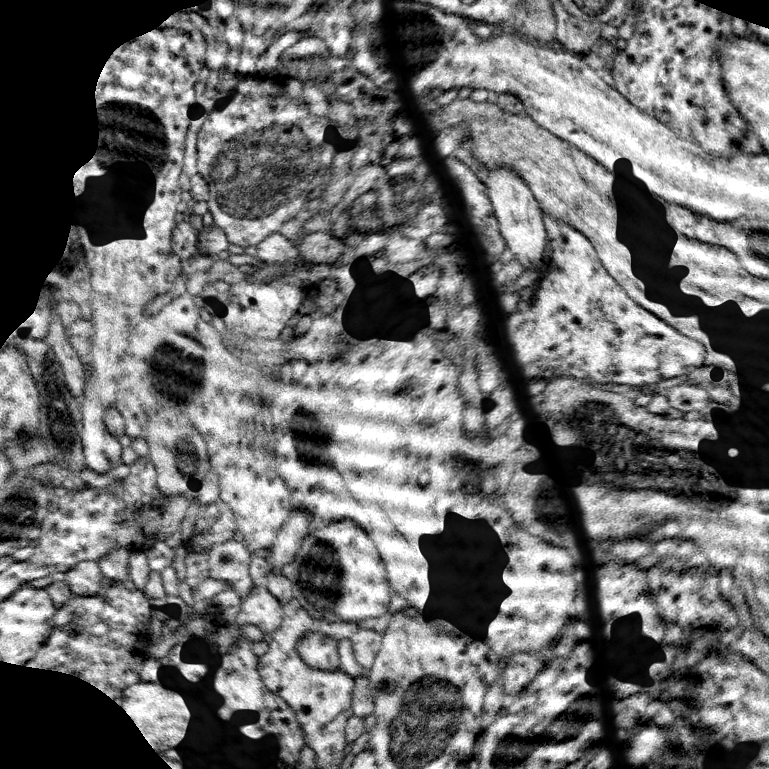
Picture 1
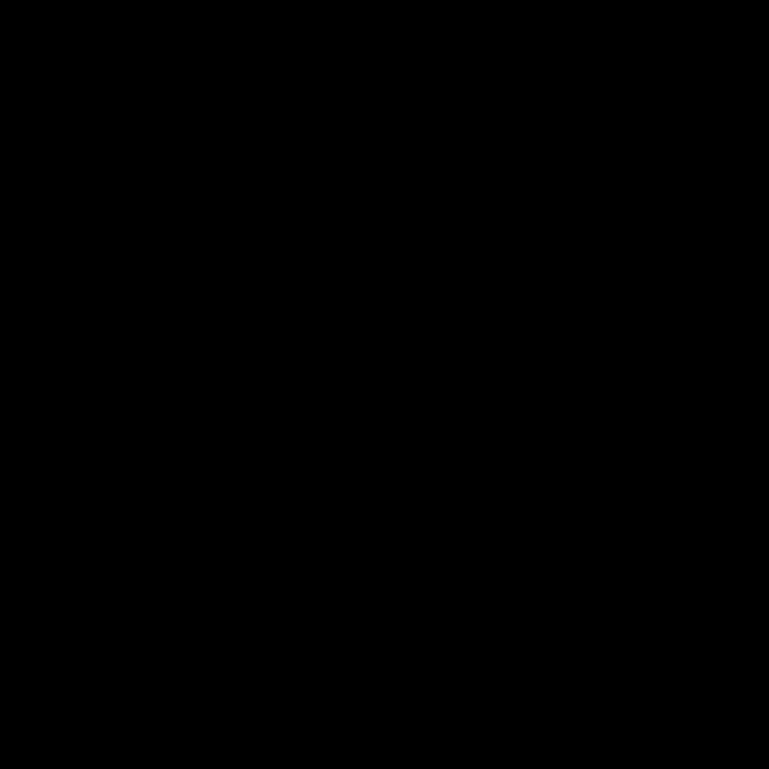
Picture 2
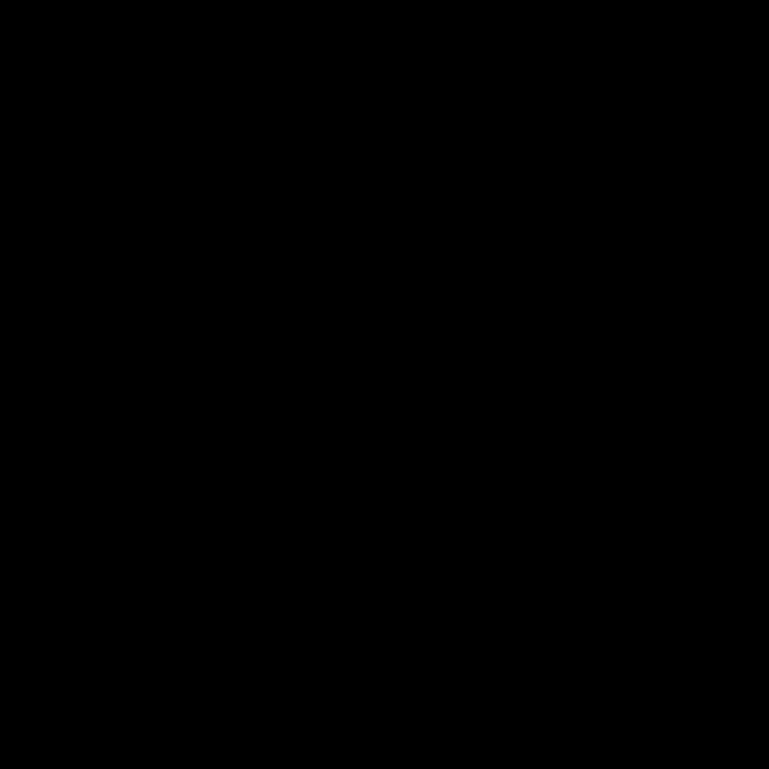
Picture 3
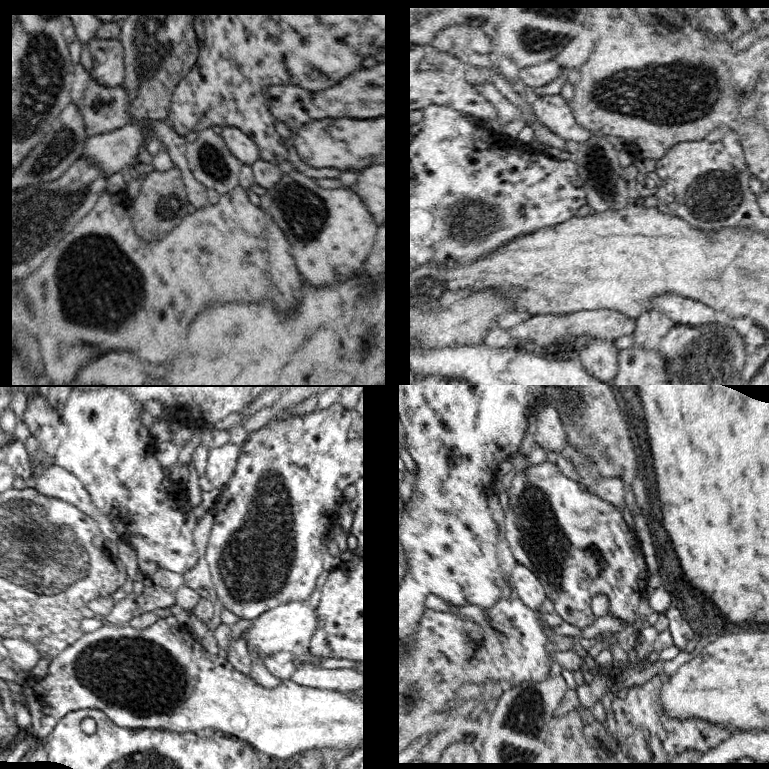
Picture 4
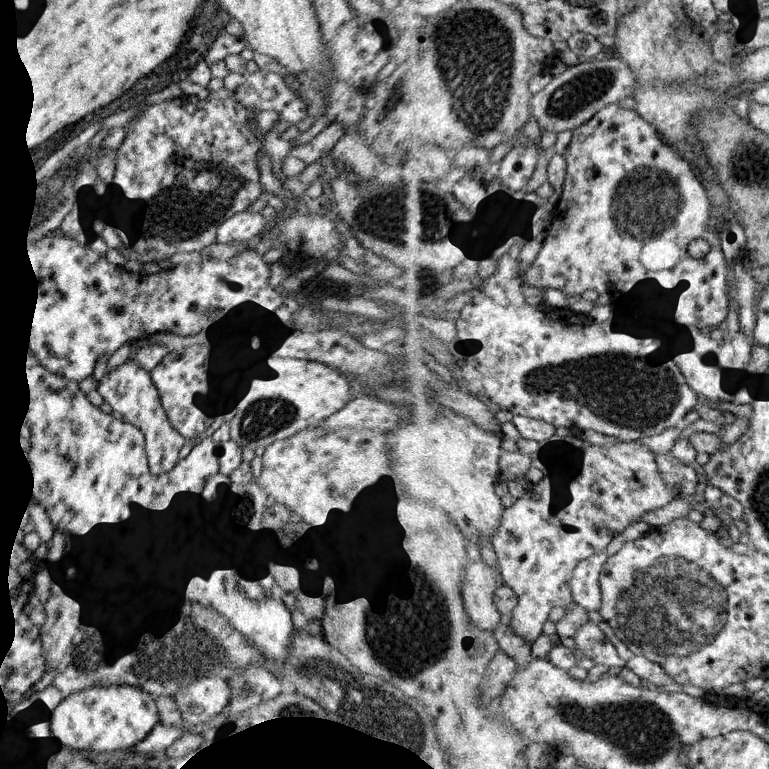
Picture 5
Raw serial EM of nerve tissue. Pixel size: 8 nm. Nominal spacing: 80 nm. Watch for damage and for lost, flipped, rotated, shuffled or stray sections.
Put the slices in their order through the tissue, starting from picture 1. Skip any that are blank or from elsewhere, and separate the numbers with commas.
1, 4, 5

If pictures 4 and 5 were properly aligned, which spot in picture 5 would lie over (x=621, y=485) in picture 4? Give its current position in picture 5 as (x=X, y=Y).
(x=101, y=145)

